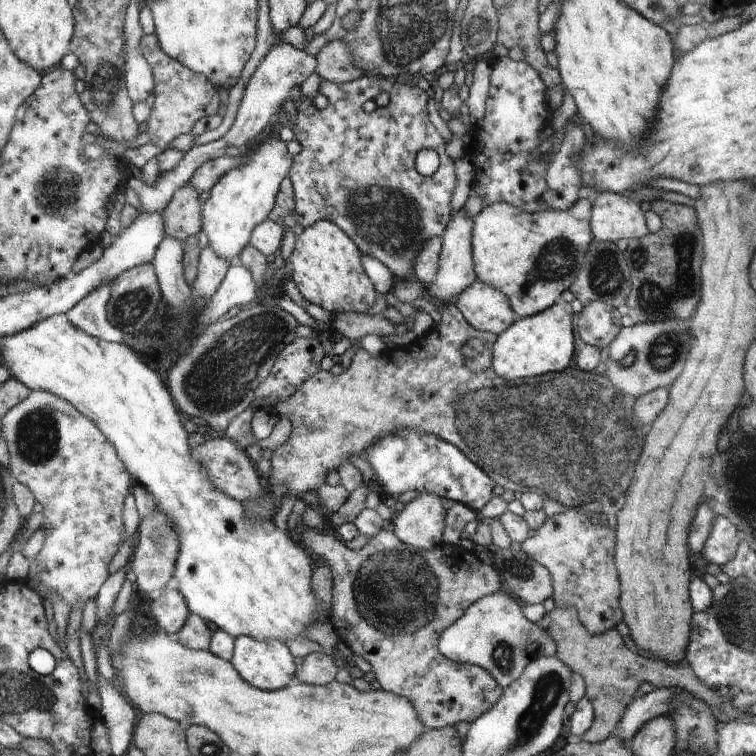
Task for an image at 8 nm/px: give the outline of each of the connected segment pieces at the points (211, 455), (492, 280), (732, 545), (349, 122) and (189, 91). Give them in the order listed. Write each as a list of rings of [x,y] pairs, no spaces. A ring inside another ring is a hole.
[[[226,437],[213,438],[204,441],[200,446],[191,448],[191,452],[193,460],[205,469],[215,488],[225,493],[226,496],[245,504],[246,501],[255,501],[264,492],[256,468],[248,460],[248,456],[236,448],[232,439]]]
[[[587,198],[578,199],[571,207],[568,207],[564,211],[550,208],[529,213],[505,202],[495,202],[484,205],[483,209],[477,215],[473,216],[473,252],[477,280],[481,280],[493,286],[495,289],[501,290],[501,293],[509,298],[511,309],[514,310],[520,318],[537,315],[539,312],[552,307],[554,303],[560,300],[560,296],[568,290],[574,280],[576,280],[580,267],[584,264],[586,251],[588,250],[589,244],[592,242],[592,238],[595,237],[594,232],[590,231],[592,212],[593,205]]]
[[[715,517],[710,536],[706,539],[701,554],[707,563],[725,565],[734,559],[738,548],[736,538],[736,526],[730,523],[726,517]]]
[[[366,74],[357,78],[355,81],[336,84],[332,81],[322,79],[319,86],[320,94],[326,96],[328,105],[324,109],[318,109],[308,97],[302,96],[295,102],[298,114],[296,114],[295,123],[290,124],[295,133],[295,140],[302,145],[302,150],[297,155],[293,156],[292,170],[289,172],[288,178],[294,183],[294,196],[297,197],[297,211],[295,218],[302,226],[302,228],[312,227],[314,223],[323,220],[332,220],[334,224],[338,225],[348,236],[350,236],[360,249],[362,255],[368,255],[381,262],[392,274],[393,278],[397,280],[411,280],[414,279],[414,268],[417,262],[417,257],[423,252],[423,249],[429,244],[431,239],[441,237],[446,228],[448,228],[448,220],[450,220],[450,212],[452,212],[452,194],[456,188],[456,174],[454,174],[454,162],[446,156],[444,150],[444,142],[440,138],[440,134],[436,132],[436,128],[432,126],[430,118],[428,118],[427,100],[428,94],[426,91],[420,90],[412,80],[402,80],[389,77],[380,77],[378,75]],[[386,92],[390,96],[390,100],[386,106],[380,107],[374,105],[378,94]],[[432,149],[436,151],[439,156],[438,170],[429,177],[423,177],[418,174],[415,167],[415,158],[419,150]]]
[[[144,35],[141,38],[141,49],[146,60],[151,64],[155,80],[153,93],[156,94],[156,99],[147,120],[147,132],[150,134],[152,144],[164,148],[180,134],[191,134],[192,126],[200,118],[214,116],[219,112],[220,98],[215,86],[202,73],[194,72],[193,69],[167,55],[159,45],[156,35]]]

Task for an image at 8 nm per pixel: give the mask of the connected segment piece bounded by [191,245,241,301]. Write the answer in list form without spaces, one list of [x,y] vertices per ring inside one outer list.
[[[208,245],[197,254],[198,274],[191,284],[191,299],[202,296],[206,301],[216,292],[230,265],[240,265],[239,257],[226,260]]]

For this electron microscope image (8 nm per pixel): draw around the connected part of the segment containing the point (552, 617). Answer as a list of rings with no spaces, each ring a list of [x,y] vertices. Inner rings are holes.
[[[555,606],[551,611],[545,613],[536,624],[542,630],[546,631],[549,637],[555,642],[557,646],[557,657],[562,659],[573,672],[578,672],[584,678],[586,684],[585,697],[592,703],[594,716],[592,726],[584,734],[579,736],[579,740],[589,743],[599,743],[612,736],[621,720],[621,716],[624,714],[625,708],[632,699],[638,696],[638,688],[644,682],[650,682],[656,689],[662,687],[678,687],[692,694],[694,697],[698,697],[709,705],[719,723],[728,723],[737,719],[749,722],[748,717],[752,714],[741,713],[733,704],[725,701],[725,698],[716,689],[709,688],[705,682],[702,682],[696,676],[694,669],[691,668],[686,658],[677,663],[669,663],[668,661],[663,661],[662,659],[657,660],[656,658],[646,658],[642,654],[632,652],[624,643],[624,638],[616,630],[606,631],[599,635],[590,634],[584,628],[584,625],[578,621],[578,615],[575,609],[570,607]]]

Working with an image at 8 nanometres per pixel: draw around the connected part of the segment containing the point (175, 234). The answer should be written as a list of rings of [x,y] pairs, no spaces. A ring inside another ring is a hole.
[[[189,182],[180,184],[161,216],[166,237],[182,242],[198,235],[204,217],[198,196],[199,192],[192,188]]]

